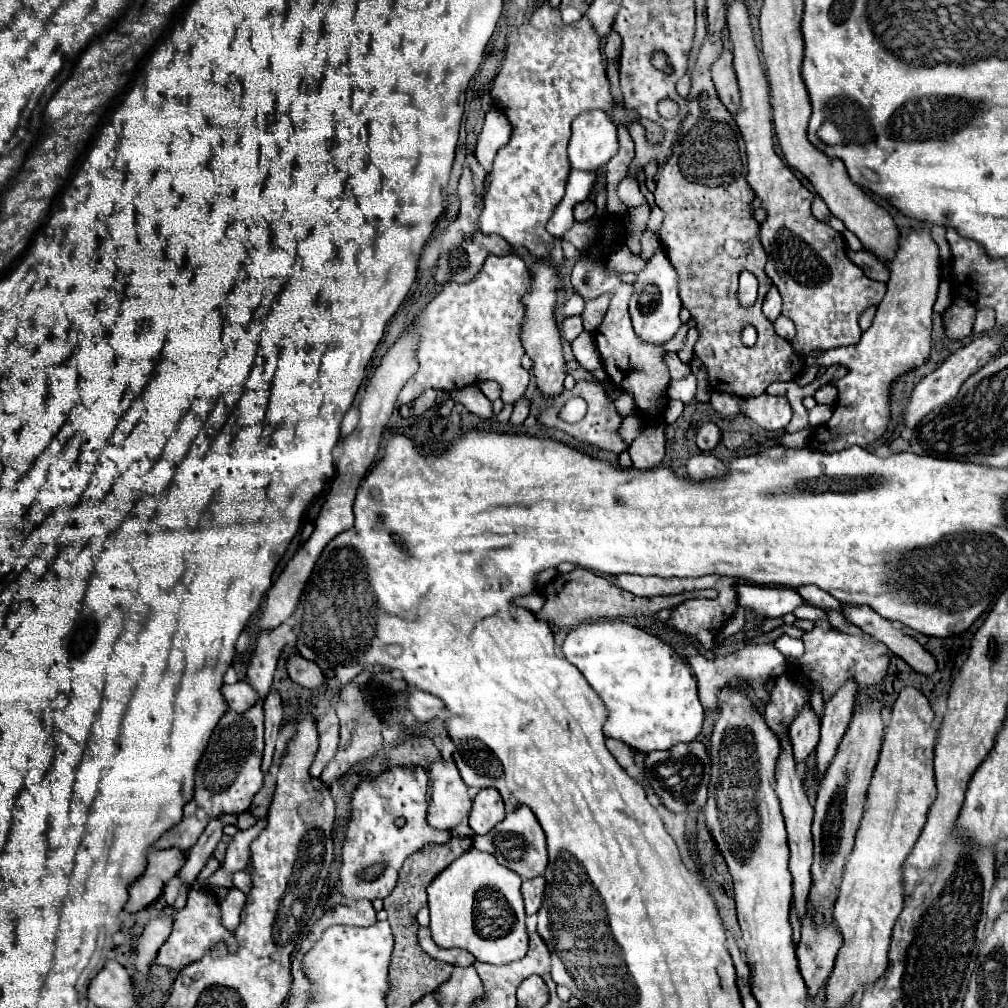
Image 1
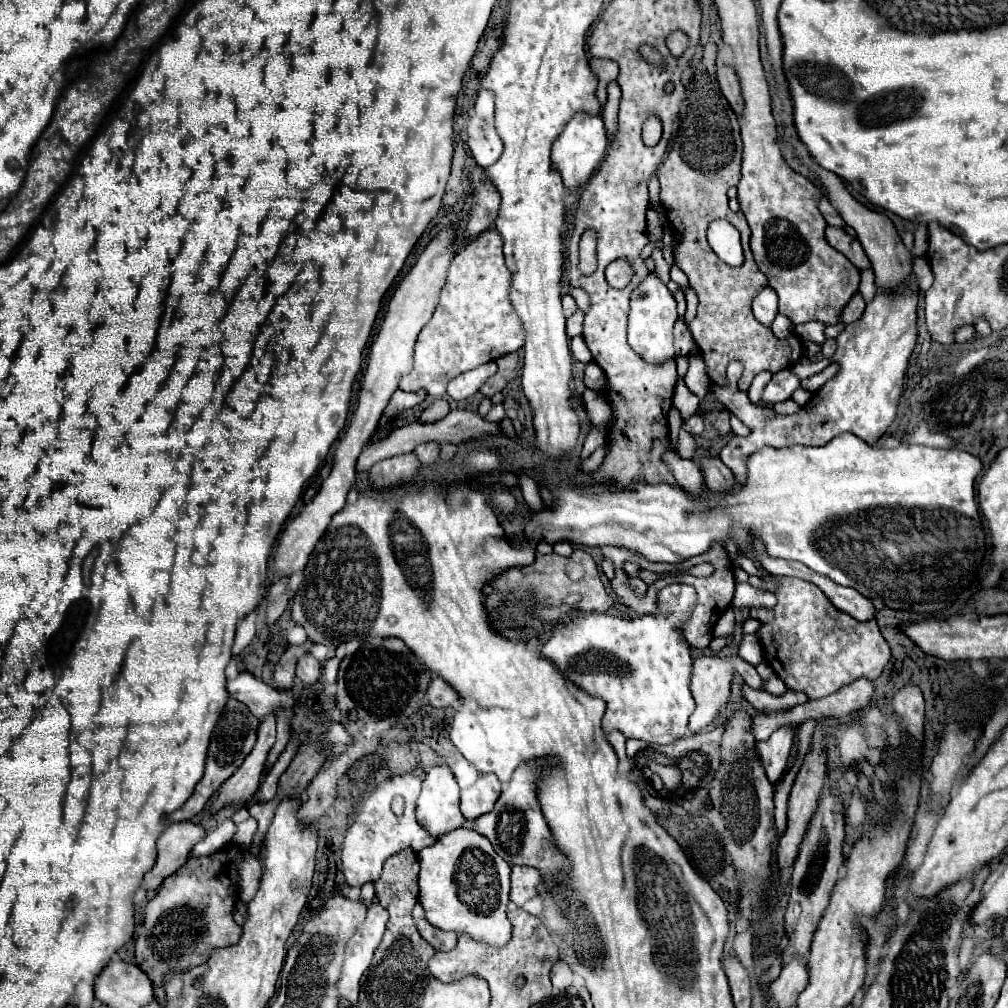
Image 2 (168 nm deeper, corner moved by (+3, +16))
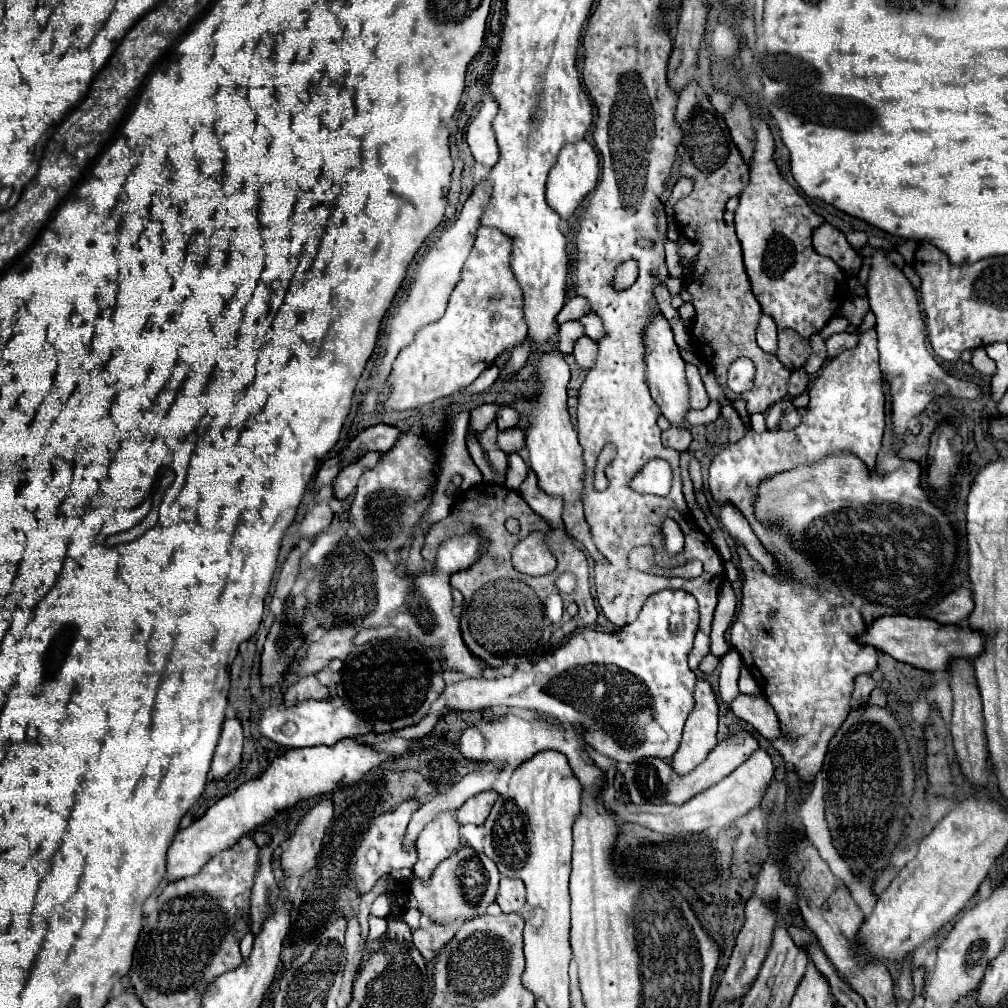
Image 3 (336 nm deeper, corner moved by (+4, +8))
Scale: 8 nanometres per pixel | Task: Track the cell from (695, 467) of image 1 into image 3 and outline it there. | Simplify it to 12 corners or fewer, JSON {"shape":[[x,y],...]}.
{"shape":[[723,504],[721,524],[767,572],[773,556],[765,552],[749,522],[737,508]]}

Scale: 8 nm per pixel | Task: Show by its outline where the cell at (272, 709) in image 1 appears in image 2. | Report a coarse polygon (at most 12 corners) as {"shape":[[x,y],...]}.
{"shape":[[274,714],[258,728],[244,764],[218,790],[208,814],[246,804],[260,786],[276,738]]}

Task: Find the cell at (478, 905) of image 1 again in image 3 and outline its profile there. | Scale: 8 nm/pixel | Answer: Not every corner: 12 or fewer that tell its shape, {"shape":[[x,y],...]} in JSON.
{"shape":[[455,850],[427,884],[411,878],[433,922],[485,914],[499,870],[483,852]]}

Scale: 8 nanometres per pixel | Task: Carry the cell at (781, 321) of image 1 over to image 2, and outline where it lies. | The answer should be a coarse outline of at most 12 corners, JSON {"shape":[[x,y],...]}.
{"shape":[[784,314],[774,318],[772,332],[778,338],[794,334],[794,324]]}

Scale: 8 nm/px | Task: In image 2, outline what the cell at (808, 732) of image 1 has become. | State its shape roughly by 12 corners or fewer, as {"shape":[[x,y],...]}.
{"shape":[[798,724],[780,726],[756,748],[770,782],[782,778]]}

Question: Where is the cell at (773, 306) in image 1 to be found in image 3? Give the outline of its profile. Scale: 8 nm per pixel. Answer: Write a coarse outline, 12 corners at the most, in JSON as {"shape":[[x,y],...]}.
{"shape":[[761,316],[757,344],[767,354],[777,352],[777,326]]}

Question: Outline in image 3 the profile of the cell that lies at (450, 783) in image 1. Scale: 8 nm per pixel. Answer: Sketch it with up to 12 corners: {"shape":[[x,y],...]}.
{"shape":[[453,812],[439,814],[417,838],[413,876],[427,880],[459,848]]}

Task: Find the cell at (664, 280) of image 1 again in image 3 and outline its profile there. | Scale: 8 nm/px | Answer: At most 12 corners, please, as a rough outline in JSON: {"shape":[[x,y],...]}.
{"shape":[[655,316],[645,332],[651,396],[671,426],[685,420],[689,384],[671,326]]}

